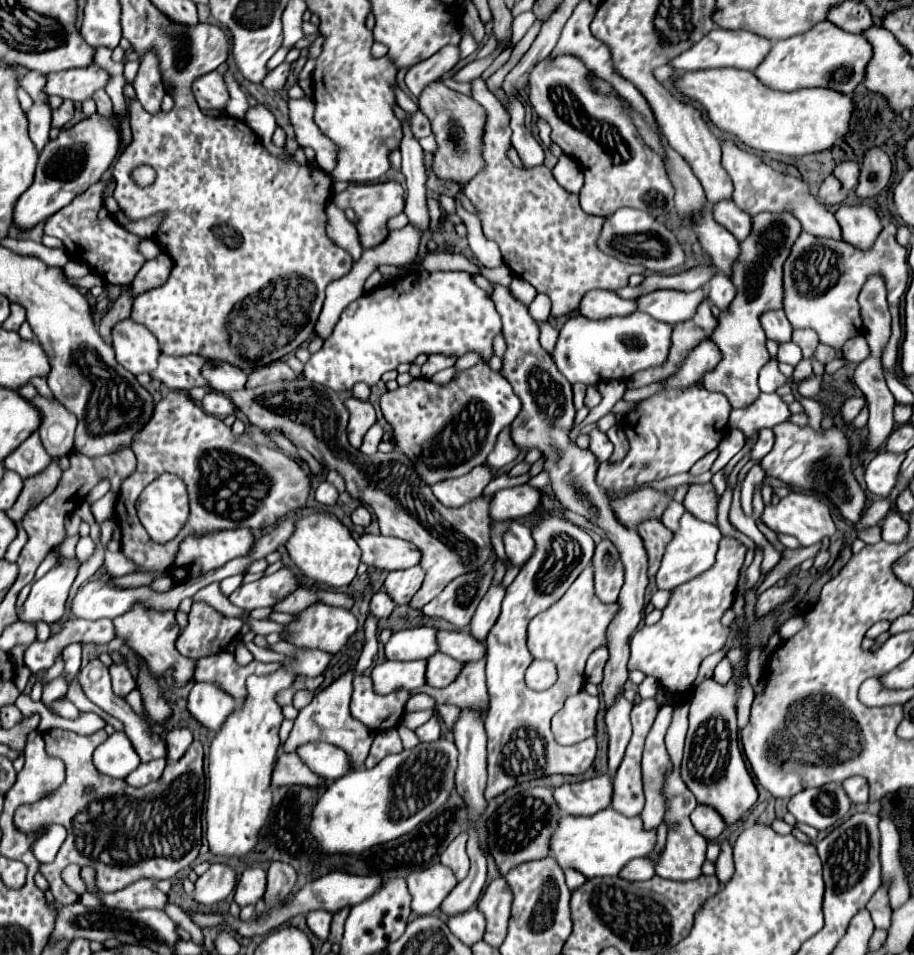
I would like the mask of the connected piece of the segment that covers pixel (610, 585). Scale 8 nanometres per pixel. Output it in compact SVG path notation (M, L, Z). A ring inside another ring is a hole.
M600 540L594 550L594 590L596 596L602 602L616 602L620 588L622 588L622 578L624 578L624 566L618 558L616 548Z

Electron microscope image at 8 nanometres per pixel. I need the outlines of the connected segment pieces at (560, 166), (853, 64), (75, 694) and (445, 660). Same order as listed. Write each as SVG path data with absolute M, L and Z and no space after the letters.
M566 154L558 160L558 164L554 166L554 178L566 188L566 190L570 190L570 192L574 192L574 194L578 194L580 192L580 188L582 188L582 184L584 184L584 174L582 174L582 170L578 168L578 164L574 162L574 160L570 160Z
M818 22L818 26L812 26L804 34L778 40L770 48L770 54L762 60L762 66L758 66L752 74L774 90L800 90L800 88L832 88L842 94L852 94L854 88L864 80L866 64L870 62L872 48L860 34L844 32L842 28L834 26L832 22Z
M66 676L66 680L68 680L68 694L66 694L66 698L80 710L80 712L93 712L99 715L101 718L108 722L108 724L114 726L114 730L124 730L124 726L122 726L122 722L118 722L116 718L112 718L109 714L104 712L101 708L98 708L96 704L92 704L86 696L84 696L84 692L82 692L82 688L80 688L80 684L76 682L76 678L72 678L72 676Z
M432 654L426 660L426 684L432 688L448 686L460 672L462 662L446 656L446 654Z

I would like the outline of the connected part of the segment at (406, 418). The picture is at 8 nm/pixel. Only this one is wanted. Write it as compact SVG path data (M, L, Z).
M480 362L458 372L444 386L426 378L416 378L408 386L388 390L380 396L380 408L386 422L392 426L396 448L414 462L414 470L418 470L422 482L434 486L442 480L464 476L484 464L494 450L498 434L518 416L520 402L510 382L500 372L490 370L488 364Z

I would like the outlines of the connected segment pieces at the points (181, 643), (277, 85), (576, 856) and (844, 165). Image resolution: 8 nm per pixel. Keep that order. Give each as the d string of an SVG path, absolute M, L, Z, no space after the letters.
M194 602L188 614L188 626L176 640L176 650L188 658L204 658L226 650L226 646L240 632L242 620L226 618L220 612L212 612L206 602Z
M280 64L278 68L274 68L262 82L264 88L268 90L280 90L284 88L286 80L288 80L288 74L290 74L290 64Z
M608 806L590 816L562 816L558 820L558 830L554 830L554 838L550 838L550 856L554 856L562 870L572 868L586 878L616 876L632 858L646 856L654 844L656 832L644 830L640 816L626 818Z
M840 162L834 168L834 176L840 180L842 190L850 192L850 190L856 188L856 182L858 182L858 176L860 176L860 168L858 168L856 162Z

